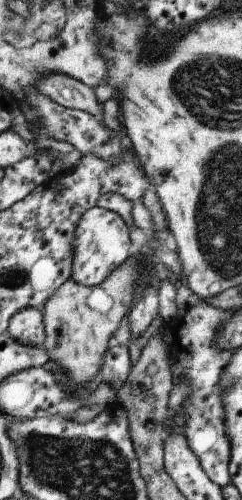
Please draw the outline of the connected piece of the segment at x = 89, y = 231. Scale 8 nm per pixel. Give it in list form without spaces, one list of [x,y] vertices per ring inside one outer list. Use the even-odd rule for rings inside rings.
[[[94,206],[82,213],[74,227],[74,241],[72,241],[72,269],[70,279],[84,287],[94,288],[99,286],[120,263],[130,257],[131,241],[130,228],[124,220],[113,211]]]

